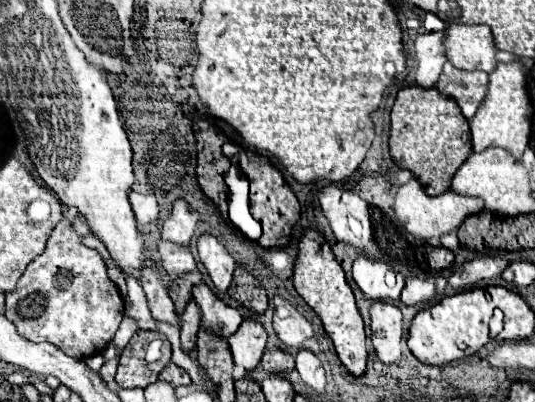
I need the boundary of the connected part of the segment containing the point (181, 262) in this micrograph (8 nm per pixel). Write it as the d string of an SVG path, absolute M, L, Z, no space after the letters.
M159 239L157 249L161 253L161 265L169 273L169 277L177 277L179 273L193 271L197 267L189 247L185 247L185 245L177 245L177 243Z

